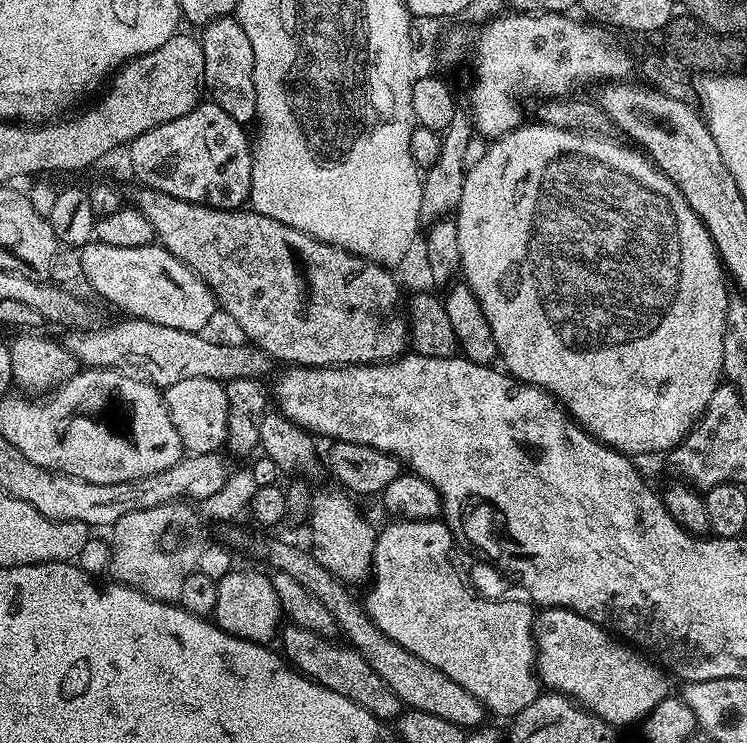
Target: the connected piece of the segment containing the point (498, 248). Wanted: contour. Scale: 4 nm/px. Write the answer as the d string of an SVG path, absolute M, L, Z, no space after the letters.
M543 122L528 123L521 123L513 132L495 137L489 143L482 162L477 162L464 173L462 198L454 210L463 283L478 298L482 314L486 314L486 322L490 322L490 330L494 330L499 359L502 364L504 360L503 367L511 375L524 384L545 388L563 403L576 423L595 440L625 456L637 458L651 452L667 454L682 443L690 429L699 422L708 409L714 390L722 382L730 280L710 238L710 230L706 230L702 218L698 218L688 205L675 182L660 171L643 151L588 130L559 128Z

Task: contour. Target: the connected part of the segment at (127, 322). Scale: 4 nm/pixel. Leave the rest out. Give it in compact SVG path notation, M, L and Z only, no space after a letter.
M120 318L117 324L106 324L83 330L68 330L63 333L62 342L70 354L74 354L77 362L84 368L109 368L115 372L126 374L130 378L144 380L163 390L174 386L174 382L182 382L186 378L210 378L227 382L244 377L263 378L274 367L272 357L267 356L261 348L240 344L215 344L207 340L207 335L186 330L174 330L174 326L158 326L158 322Z

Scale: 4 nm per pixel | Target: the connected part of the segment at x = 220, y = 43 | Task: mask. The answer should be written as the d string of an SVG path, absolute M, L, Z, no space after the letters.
M235 15L223 16L214 22L203 25L198 39L202 46L202 58L204 59L204 88L210 95L211 103L222 106L230 118L234 118L240 124L251 125L256 120L256 91L254 90L254 50L250 47L250 38L246 38L246 30L242 30L239 20Z

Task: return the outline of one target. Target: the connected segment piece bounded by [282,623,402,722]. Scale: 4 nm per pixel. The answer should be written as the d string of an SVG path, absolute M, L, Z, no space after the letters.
M294 623L287 625L288 629L283 629L284 648L283 655L289 665L295 668L304 676L310 677L314 682L334 690L334 694L342 694L342 698L350 698L358 706L362 706L370 714L374 714L385 722L395 722L399 720L402 705L398 694L374 674L374 666L362 658L362 654L347 643L339 642L327 636L320 636L314 630L306 630L302 626Z

